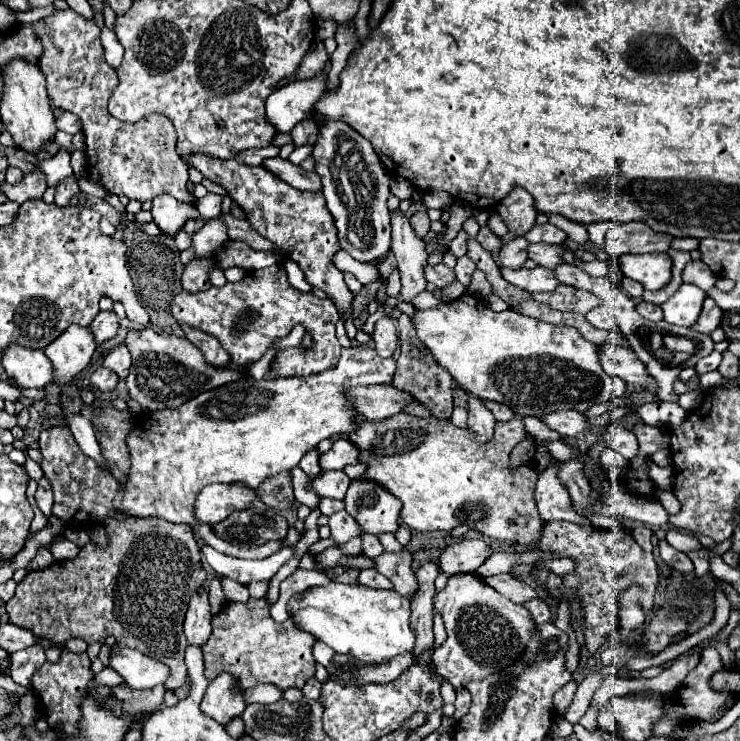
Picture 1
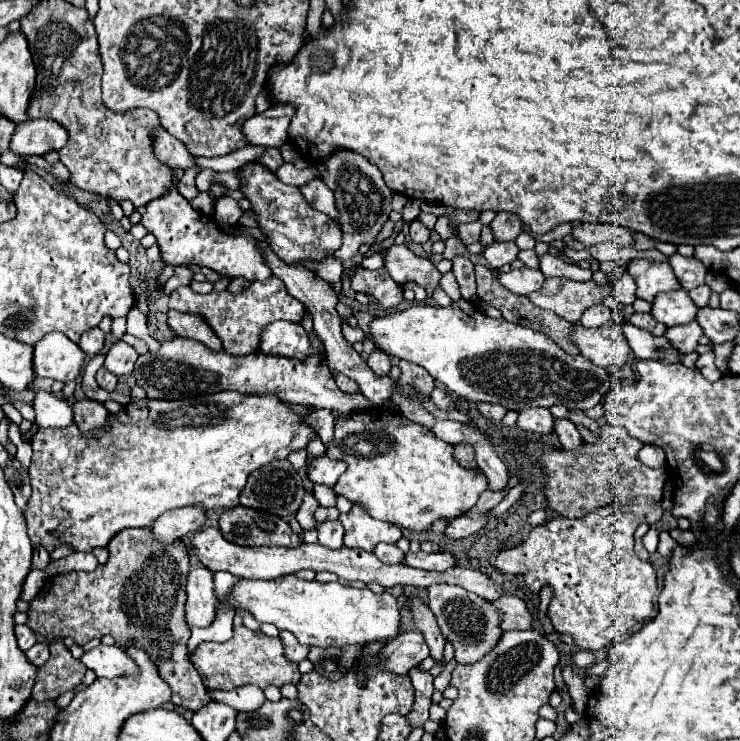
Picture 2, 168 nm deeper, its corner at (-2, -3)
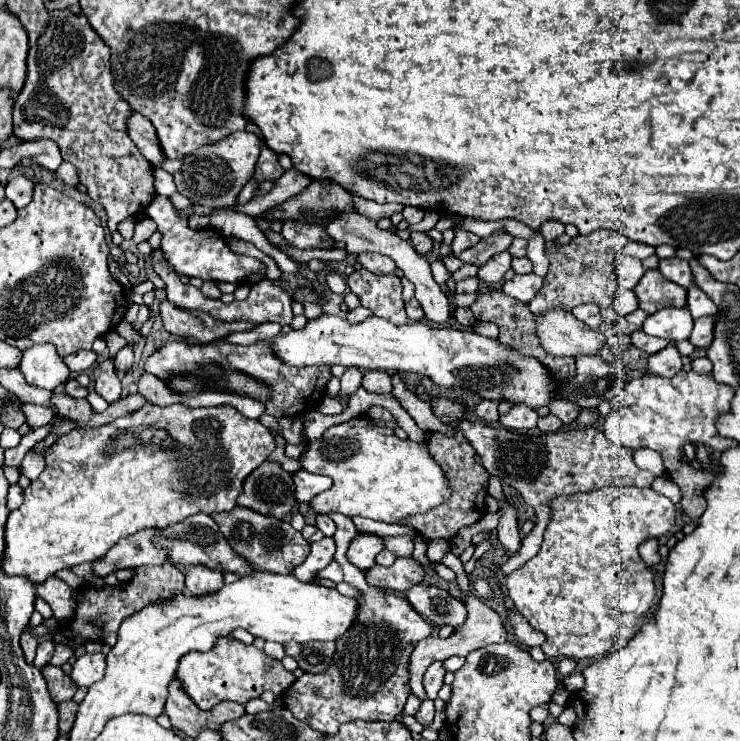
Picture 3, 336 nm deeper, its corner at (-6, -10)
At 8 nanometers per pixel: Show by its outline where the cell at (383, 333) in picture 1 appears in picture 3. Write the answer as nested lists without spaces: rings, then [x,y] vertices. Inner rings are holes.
[[[366,372],[362,378],[362,388],[368,392],[376,394],[390,394],[392,392],[392,382],[390,374],[386,372]]]

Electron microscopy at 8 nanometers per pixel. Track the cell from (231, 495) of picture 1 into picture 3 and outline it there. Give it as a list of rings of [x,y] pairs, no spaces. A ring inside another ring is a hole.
[[[146,528],[140,530],[120,542],[116,542],[106,556],[102,556],[100,560],[94,560],[92,572],[94,576],[108,576],[116,570],[122,568],[138,568],[138,566],[146,566],[146,564],[164,564],[166,562],[166,552],[164,550],[156,550],[152,544],[152,536],[160,534],[160,530],[154,528]]]

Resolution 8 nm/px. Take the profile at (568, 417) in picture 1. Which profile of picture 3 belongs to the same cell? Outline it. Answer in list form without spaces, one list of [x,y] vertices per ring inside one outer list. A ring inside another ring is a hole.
[[[514,404],[508,414],[500,414],[498,422],[504,426],[504,428],[512,428],[512,430],[530,430],[530,428],[536,428],[536,422],[538,422],[538,414],[528,408],[526,404]]]

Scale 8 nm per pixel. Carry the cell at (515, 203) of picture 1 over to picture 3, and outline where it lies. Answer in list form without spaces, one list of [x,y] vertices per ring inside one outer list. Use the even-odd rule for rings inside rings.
[[[496,232],[488,238],[482,238],[476,246],[472,248],[466,248],[464,252],[458,254],[458,258],[464,262],[464,264],[474,264],[474,266],[482,266],[486,264],[486,260],[490,260],[494,254],[498,252],[504,252],[510,244],[512,244],[512,236],[510,234],[504,234],[504,232]]]

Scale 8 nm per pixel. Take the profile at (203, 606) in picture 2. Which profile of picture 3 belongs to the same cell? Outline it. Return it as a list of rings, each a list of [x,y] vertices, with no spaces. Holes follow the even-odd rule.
[[[202,564],[192,566],[184,576],[186,576],[184,580],[186,588],[192,594],[210,594],[210,592],[216,592],[224,584],[220,570],[204,568]]]

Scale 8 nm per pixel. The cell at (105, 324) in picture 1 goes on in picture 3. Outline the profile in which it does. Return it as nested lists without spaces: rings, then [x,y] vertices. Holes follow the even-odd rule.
[[[84,350],[84,352],[76,352],[76,354],[70,354],[70,356],[64,356],[64,364],[68,364],[68,368],[72,372],[84,372],[88,370],[94,362],[96,362],[96,354],[92,350]]]

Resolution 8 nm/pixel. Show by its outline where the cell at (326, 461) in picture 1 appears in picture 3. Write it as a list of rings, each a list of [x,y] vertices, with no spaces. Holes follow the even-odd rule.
[[[298,470],[296,474],[292,474],[292,480],[294,480],[296,502],[310,502],[316,494],[320,494],[332,486],[332,480],[328,476],[310,474],[306,470]]]

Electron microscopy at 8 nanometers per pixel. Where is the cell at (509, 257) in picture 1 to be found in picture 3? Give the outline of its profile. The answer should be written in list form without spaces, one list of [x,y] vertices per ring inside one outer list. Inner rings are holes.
[[[500,252],[500,254],[492,256],[492,260],[488,260],[484,266],[480,266],[476,278],[488,286],[498,284],[504,278],[504,274],[510,270],[510,260],[512,260],[512,256],[508,252]]]

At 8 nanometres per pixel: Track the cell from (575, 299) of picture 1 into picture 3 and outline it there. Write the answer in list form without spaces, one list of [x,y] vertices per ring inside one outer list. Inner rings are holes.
[[[596,230],[588,236],[576,236],[566,246],[550,246],[546,248],[546,256],[550,260],[550,270],[544,276],[544,286],[536,294],[536,298],[528,304],[534,314],[542,314],[548,308],[562,306],[572,310],[578,304],[592,302],[600,308],[608,308],[612,304],[614,292],[618,288],[614,258],[624,250],[626,238],[612,230]]]

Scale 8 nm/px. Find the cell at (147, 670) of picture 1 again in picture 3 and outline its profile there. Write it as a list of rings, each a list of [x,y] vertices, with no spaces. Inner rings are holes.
[[[82,654],[76,658],[70,678],[78,686],[90,686],[92,682],[98,682],[104,676],[104,654]]]

